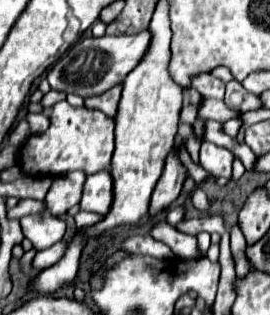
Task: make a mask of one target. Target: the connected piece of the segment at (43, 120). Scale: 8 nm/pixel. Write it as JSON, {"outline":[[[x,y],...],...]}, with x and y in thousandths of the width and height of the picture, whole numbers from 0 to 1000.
{"outline":[[[104,362],[104,394],[119,406],[119,425],[156,425],[185,400],[185,375],[170,362]]]}

